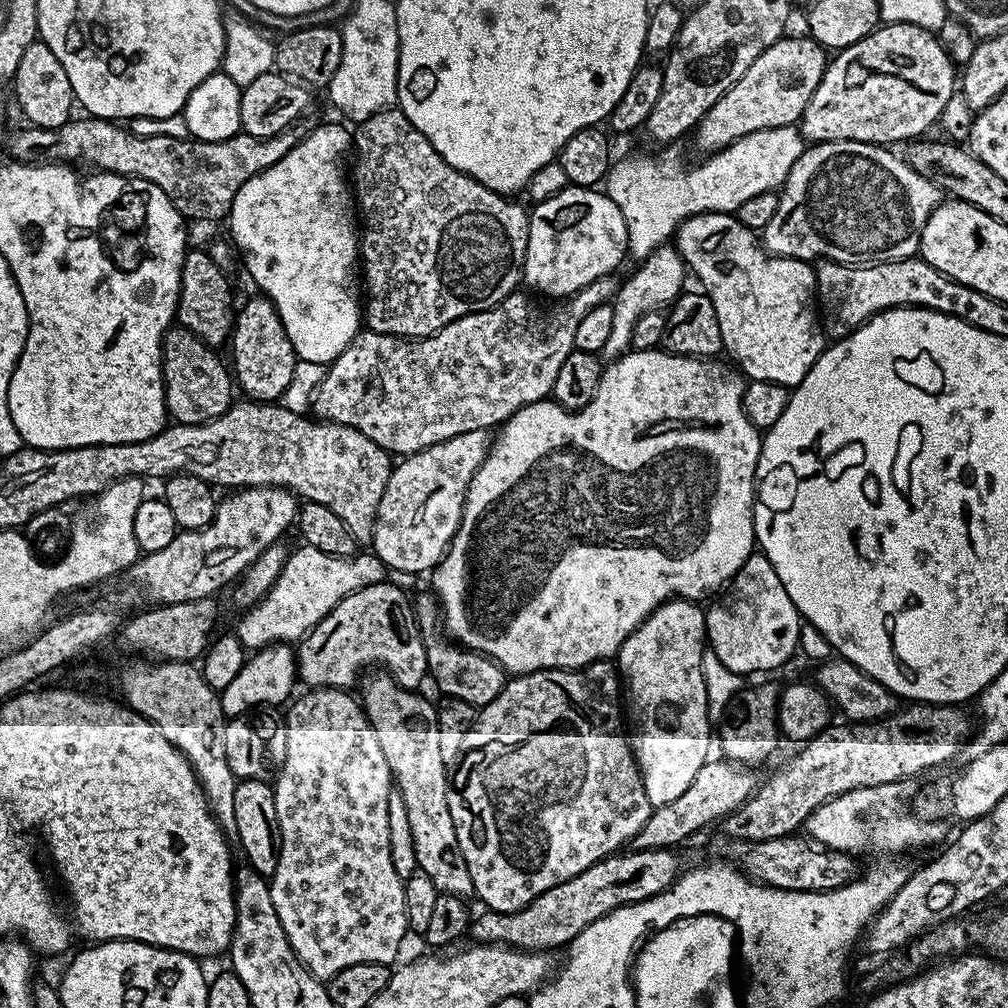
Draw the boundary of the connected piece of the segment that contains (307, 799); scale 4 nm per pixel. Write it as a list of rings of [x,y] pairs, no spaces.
[[[313,687],[305,692],[305,696],[297,695],[291,701],[292,709],[289,710],[288,716],[286,715],[286,762],[282,762],[279,772],[274,777],[276,789],[274,802],[278,810],[280,827],[280,853],[276,872],[270,878],[270,887],[278,922],[282,922],[282,930],[286,930],[286,938],[295,950],[296,957],[317,980],[327,982],[346,966],[354,966],[358,962],[395,965],[396,955],[404,944],[404,932],[407,933],[409,927],[404,901],[404,881],[394,870],[394,858],[390,858],[388,799],[394,790],[394,781],[390,766],[386,762],[386,754],[382,754],[382,746],[378,746],[378,738],[368,717],[364,715],[361,701],[357,697],[355,700],[354,697],[347,696],[350,695],[347,691],[329,687]]]

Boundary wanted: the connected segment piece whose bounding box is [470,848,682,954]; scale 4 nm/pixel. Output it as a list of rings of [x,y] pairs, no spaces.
[[[673,849],[627,852],[626,856],[613,854],[600,860],[594,866],[582,870],[582,874],[546,890],[517,912],[481,911],[481,916],[471,921],[471,939],[486,944],[506,944],[510,948],[522,948],[525,952],[546,954],[550,948],[563,949],[598,918],[627,904],[637,904],[660,892],[669,891],[676,877],[681,875],[680,860]]]

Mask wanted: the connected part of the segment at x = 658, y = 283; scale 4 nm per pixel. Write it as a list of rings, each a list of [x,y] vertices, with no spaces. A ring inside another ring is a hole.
[[[671,243],[660,245],[648,257],[639,261],[635,267],[636,273],[629,280],[621,281],[612,299],[613,329],[610,330],[610,335],[606,338],[606,344],[600,353],[601,357],[608,362],[616,360],[617,357],[623,356],[629,351],[634,334],[634,322],[638,322],[638,318],[642,318],[642,314],[667,309],[686,288],[686,284],[684,284],[686,265]]]

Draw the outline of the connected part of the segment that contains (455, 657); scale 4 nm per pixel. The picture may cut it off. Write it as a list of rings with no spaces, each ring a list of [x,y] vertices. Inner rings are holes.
[[[435,595],[415,597],[416,621],[420,623],[420,633],[424,636],[424,649],[428,655],[428,670],[430,680],[436,683],[441,697],[450,700],[470,702],[477,710],[484,708],[498,694],[502,694],[506,683],[506,673],[496,661],[481,652],[471,652],[469,648],[457,646],[451,639],[446,638],[442,631],[442,613],[438,607]]]

